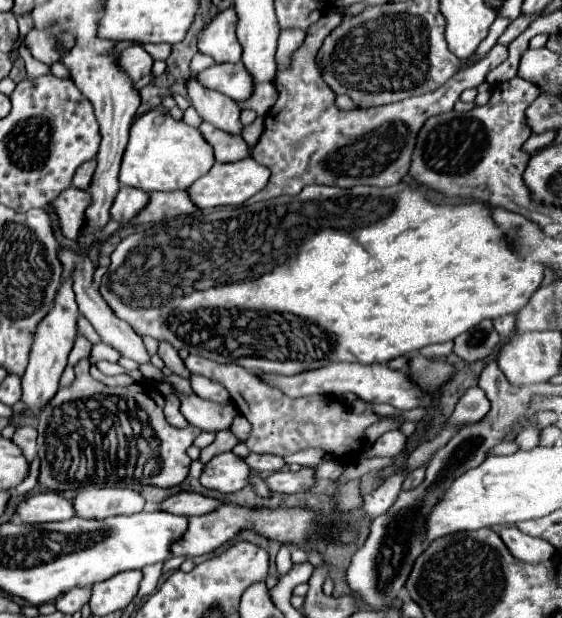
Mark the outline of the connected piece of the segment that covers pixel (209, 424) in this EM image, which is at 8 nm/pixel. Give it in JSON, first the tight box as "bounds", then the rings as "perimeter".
{"bounds":[175,391,237,433],"perimeter":[[[177,391],[175,395],[181,399],[181,413],[189,421],[189,425],[199,427],[201,431],[219,433],[223,429],[229,429],[233,417],[237,415],[237,407],[233,405],[219,405],[213,401],[205,401],[197,395],[181,397]]]}

